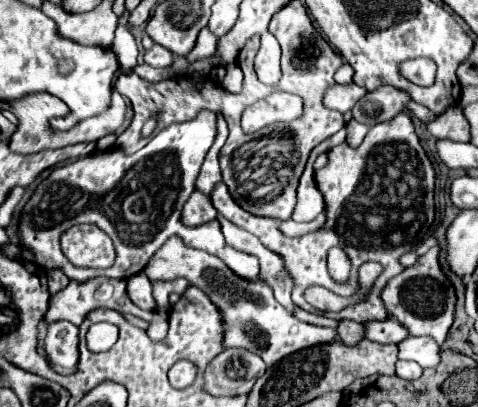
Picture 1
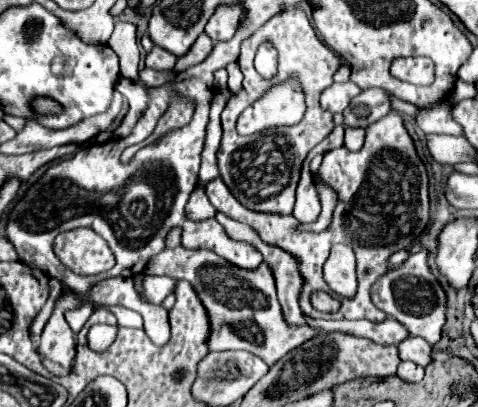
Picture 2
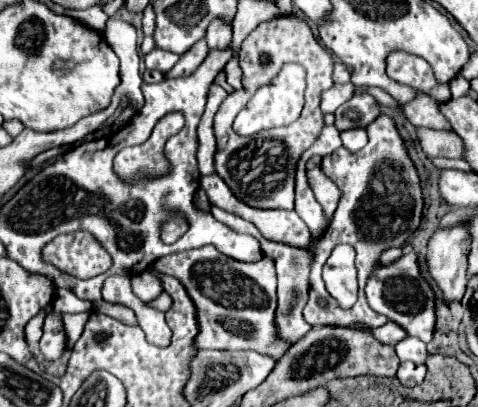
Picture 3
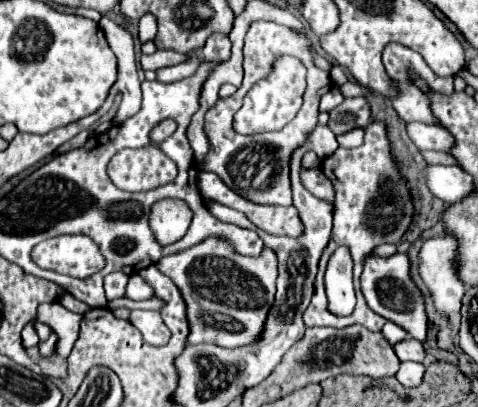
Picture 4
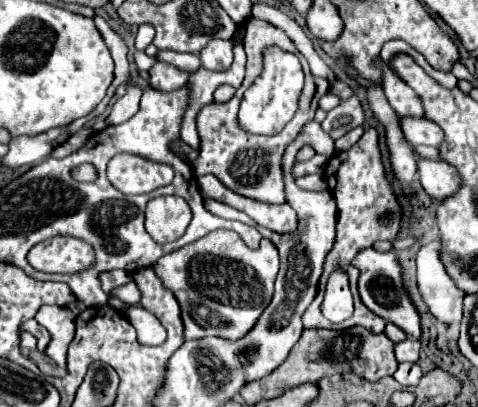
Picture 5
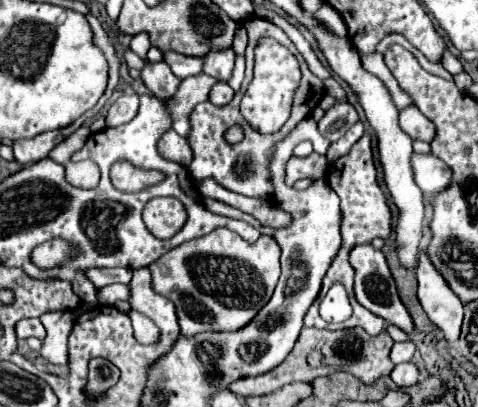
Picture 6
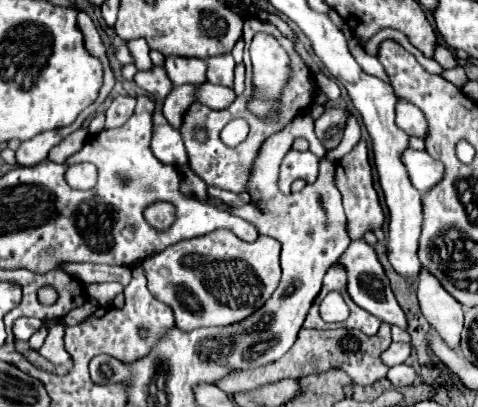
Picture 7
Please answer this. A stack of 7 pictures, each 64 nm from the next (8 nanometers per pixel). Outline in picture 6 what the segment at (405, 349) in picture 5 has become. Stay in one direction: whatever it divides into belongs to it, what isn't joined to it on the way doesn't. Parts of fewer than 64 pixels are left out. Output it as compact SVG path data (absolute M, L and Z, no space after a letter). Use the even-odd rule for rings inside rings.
M408 340L408 342L400 342L400 344L394 344L392 350L390 350L390 360L394 364L402 364L402 362L410 362L412 360L412 354L414 354L414 344Z

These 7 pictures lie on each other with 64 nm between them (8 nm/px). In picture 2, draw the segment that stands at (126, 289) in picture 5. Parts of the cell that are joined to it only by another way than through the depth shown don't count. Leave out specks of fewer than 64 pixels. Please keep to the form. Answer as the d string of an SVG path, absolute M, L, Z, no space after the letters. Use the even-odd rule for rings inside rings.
M142 274L142 294L152 304L160 304L174 290L174 284L176 284L176 280L168 278L168 276Z

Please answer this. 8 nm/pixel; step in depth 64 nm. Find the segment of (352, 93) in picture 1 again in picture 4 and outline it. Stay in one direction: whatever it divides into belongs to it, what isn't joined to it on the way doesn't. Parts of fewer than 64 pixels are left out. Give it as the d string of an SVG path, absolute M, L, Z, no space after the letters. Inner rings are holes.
M332 88L330 92L326 92L326 94L322 96L322 100L320 100L320 110L322 110L322 112L330 112L330 110L336 108L342 100L344 100L344 96L342 96L336 88Z

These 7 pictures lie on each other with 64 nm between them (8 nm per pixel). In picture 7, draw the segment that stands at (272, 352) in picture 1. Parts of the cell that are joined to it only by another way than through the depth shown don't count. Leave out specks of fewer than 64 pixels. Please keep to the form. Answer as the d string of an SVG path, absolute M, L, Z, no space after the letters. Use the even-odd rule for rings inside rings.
M216 230L176 242L142 262L148 290L172 308L176 326L184 332L202 326L226 326L250 316L280 282L280 244L270 236L244 242L230 230Z

